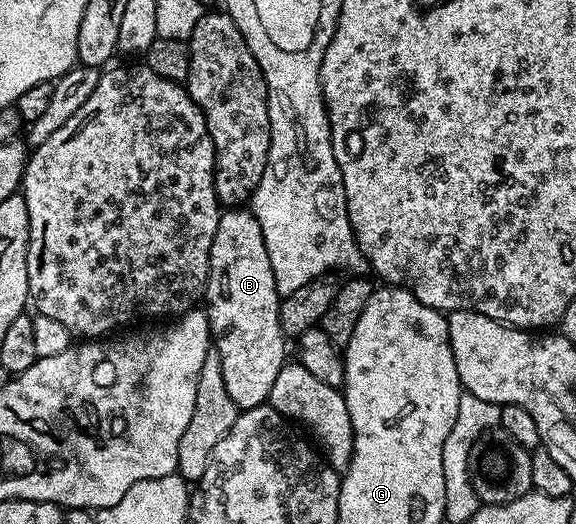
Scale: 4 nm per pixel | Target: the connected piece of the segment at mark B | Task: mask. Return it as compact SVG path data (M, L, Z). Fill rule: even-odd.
M244 206L222 210L221 220L215 229L215 241L211 241L209 286L205 289L205 299L209 303L207 314L211 343L221 358L223 381L231 401L235 401L241 411L260 407L268 400L271 385L275 385L279 369L283 369L287 362L287 336L279 325L282 298L275 285L275 273L271 273L271 257L267 257L267 241L263 241L263 229L252 210Z

